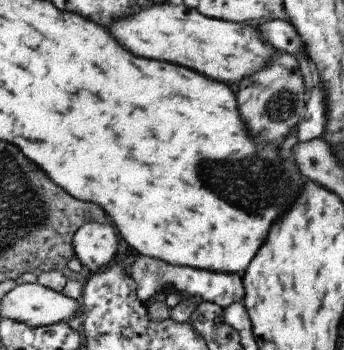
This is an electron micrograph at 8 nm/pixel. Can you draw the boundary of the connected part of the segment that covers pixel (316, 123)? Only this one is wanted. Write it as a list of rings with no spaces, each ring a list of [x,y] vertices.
[[[321,85],[315,87],[308,96],[305,118],[298,124],[299,143],[322,138],[325,134],[326,122],[328,122]]]

